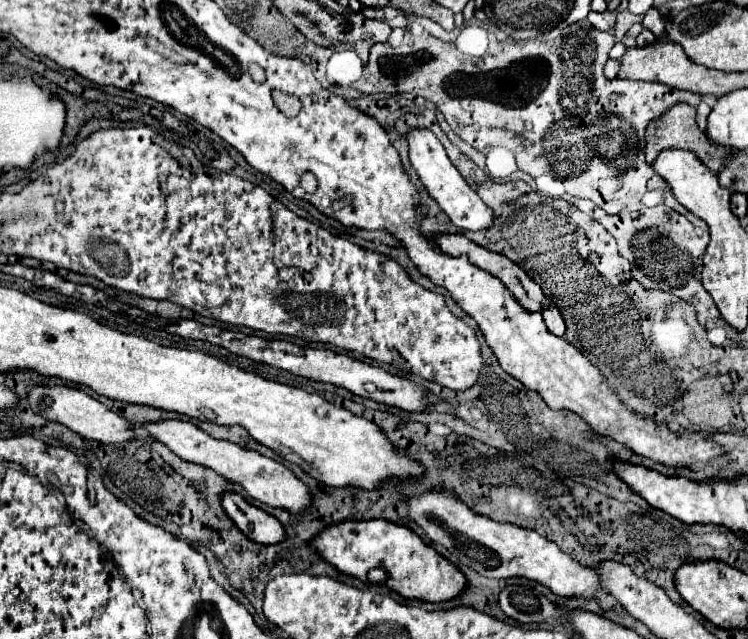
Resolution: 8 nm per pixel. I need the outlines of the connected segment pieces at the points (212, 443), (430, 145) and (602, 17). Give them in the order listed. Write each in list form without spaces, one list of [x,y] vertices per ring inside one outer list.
[[[166,419],[166,421],[148,421],[142,425],[152,439],[164,443],[172,453],[176,453],[180,459],[206,465],[220,473],[222,477],[240,483],[248,495],[260,503],[266,503],[270,507],[284,507],[290,511],[302,511],[304,507],[310,505],[310,489],[294,477],[290,469],[280,465],[274,459],[268,459],[256,451],[238,447],[236,443],[214,439],[190,421],[178,421],[178,419]]]
[[[416,127],[410,129],[406,133],[406,141],[408,141],[408,159],[412,169],[416,171],[418,179],[422,181],[424,189],[428,191],[428,195],[440,205],[440,209],[450,217],[450,221],[458,227],[458,229],[468,229],[468,231],[480,231],[492,225],[494,215],[492,211],[484,205],[484,201],[476,195],[476,191],[470,189],[470,185],[464,181],[464,177],[460,175],[460,171],[450,163],[442,143],[434,137],[434,133],[430,133],[428,129]]]
[[[590,11],[590,13],[588,13],[588,21],[590,21],[596,29],[600,29],[600,31],[610,31],[610,29],[616,27],[616,17],[612,19],[612,13],[610,13],[610,11],[604,11],[604,13],[594,13],[594,11]]]

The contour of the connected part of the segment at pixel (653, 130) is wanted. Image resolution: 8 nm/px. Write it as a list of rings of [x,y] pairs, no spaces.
[[[682,103],[682,105],[672,105],[664,117],[658,117],[654,121],[650,121],[650,125],[646,127],[646,161],[652,163],[656,159],[656,155],[662,151],[662,149],[668,149],[668,147],[678,147],[678,149],[690,149],[694,151],[700,161],[714,173],[718,173],[722,161],[724,161],[724,155],[728,153],[728,147],[722,147],[722,145],[714,145],[696,125],[696,109]]]

